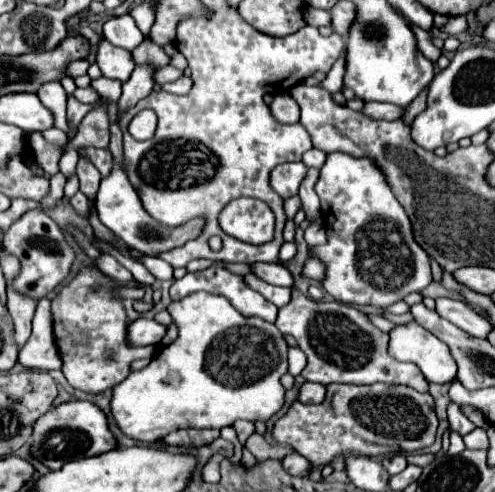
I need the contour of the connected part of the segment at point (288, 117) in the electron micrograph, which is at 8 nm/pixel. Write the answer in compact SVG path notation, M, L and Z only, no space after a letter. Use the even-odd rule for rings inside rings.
M290 94L274 96L274 100L270 104L270 110L272 110L274 118L282 124L296 124L300 120L298 104L296 104L296 100L292 100Z

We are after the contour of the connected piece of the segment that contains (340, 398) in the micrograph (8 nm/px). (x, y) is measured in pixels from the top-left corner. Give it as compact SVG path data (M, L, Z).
M330 384L324 404L294 402L286 416L274 426L274 438L292 446L312 466L330 464L334 456L344 452L364 452L366 456L384 456L392 450L418 450L434 444L436 412L430 394L420 394L408 386L390 384Z

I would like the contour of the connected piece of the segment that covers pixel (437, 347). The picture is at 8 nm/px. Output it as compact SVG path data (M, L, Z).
M416 322L398 326L390 332L388 352L398 360L416 364L428 382L450 384L456 378L458 366L448 346Z

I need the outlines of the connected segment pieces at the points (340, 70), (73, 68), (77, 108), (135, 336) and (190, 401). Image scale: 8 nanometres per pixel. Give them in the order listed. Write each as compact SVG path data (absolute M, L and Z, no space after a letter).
M343 51L336 62L333 64L326 78L318 86L329 92L335 93L342 87L343 76L345 73L345 52Z
M86 59L76 60L68 64L66 68L67 76L75 79L87 74L90 63Z
M74 96L67 98L67 121L69 128L76 130L78 128L78 122L84 118L86 112L90 112L96 104L80 104Z
M138 318L136 322L130 322L128 338L130 338L130 344L134 344L134 346L148 346L148 344L156 346L164 338L166 330L168 328L156 320Z
M196 292L196 294L190 294L182 300L178 300L178 302L172 302L168 306L168 312L172 314L172 320L178 328L178 338L170 346L160 348L154 354L154 358L150 360L148 366L144 366L142 370L132 370L126 380L122 380L118 386L114 386L114 396L112 396L110 406L112 406L112 414L114 414L116 424L124 434L128 434L128 436L132 436L140 442L158 442L164 436L168 436L170 432L180 430L180 428L224 428L224 426L232 426L236 420L268 422L284 406L286 388L282 386L280 378L288 372L288 344L284 340L284 334L280 334L280 330L274 324L270 324L270 322L266 322L258 316L246 318L228 300L224 300L224 296L214 296L214 294L208 294L208 292Z

